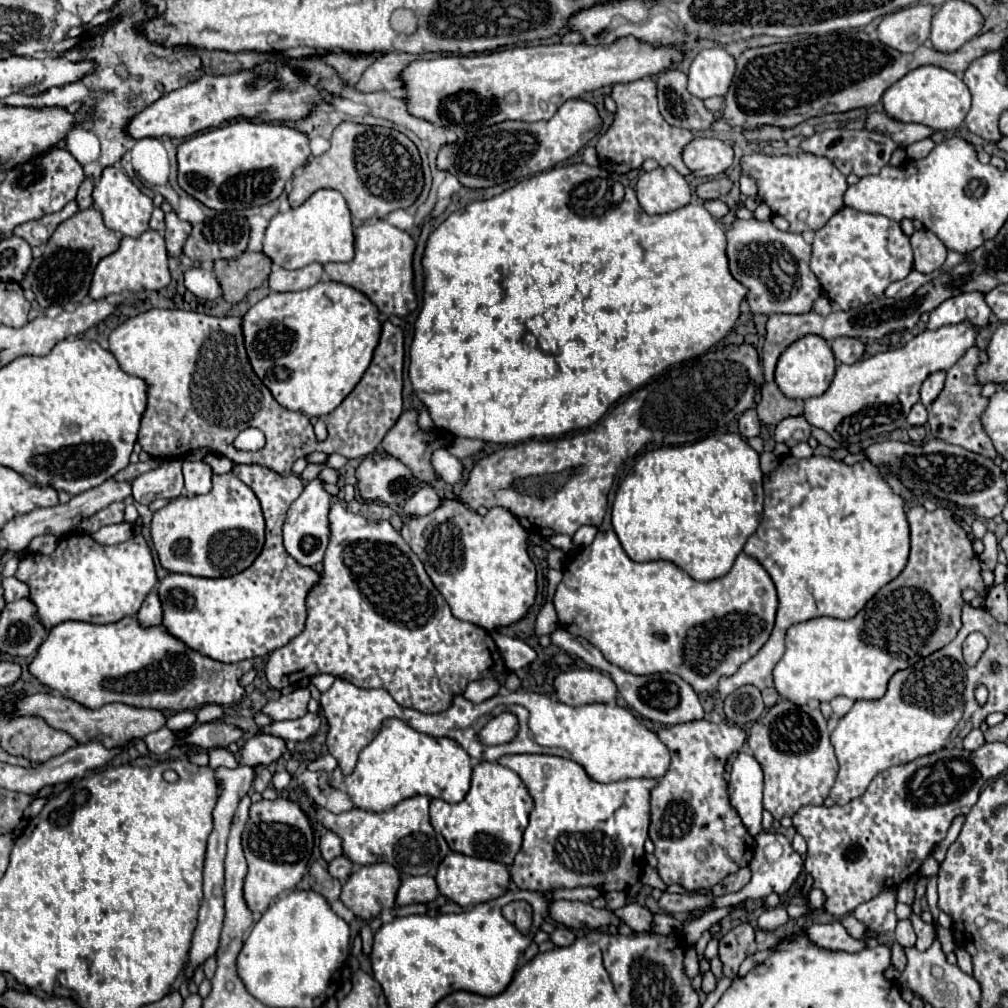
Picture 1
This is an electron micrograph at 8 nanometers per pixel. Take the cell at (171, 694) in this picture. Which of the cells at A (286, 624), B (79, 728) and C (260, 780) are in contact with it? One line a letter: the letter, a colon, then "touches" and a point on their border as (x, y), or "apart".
A: touches (200, 651)
B: touches (107, 703)
C: apart

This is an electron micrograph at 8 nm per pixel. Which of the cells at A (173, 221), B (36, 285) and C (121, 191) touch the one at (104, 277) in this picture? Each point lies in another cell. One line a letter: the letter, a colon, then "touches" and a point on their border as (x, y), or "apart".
A: touches (165, 244)
B: touches (98, 263)
C: touches (137, 235)

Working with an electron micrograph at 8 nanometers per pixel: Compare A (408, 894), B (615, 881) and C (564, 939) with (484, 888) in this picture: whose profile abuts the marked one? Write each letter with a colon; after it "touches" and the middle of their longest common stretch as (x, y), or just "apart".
A: touches (437, 885)
B: touches (510, 873)
C: apart

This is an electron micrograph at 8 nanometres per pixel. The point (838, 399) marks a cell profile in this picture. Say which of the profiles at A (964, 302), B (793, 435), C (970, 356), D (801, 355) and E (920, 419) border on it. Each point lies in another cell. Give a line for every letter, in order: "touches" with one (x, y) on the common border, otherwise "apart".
A: touches (955, 324)
B: touches (807, 421)
C: touches (960, 358)
D: touches (828, 386)
E: touches (910, 412)

